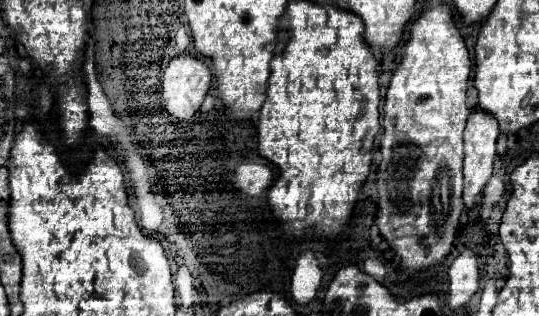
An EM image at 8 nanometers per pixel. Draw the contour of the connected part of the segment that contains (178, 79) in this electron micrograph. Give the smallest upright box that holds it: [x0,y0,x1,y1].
[162,52,212,120]

